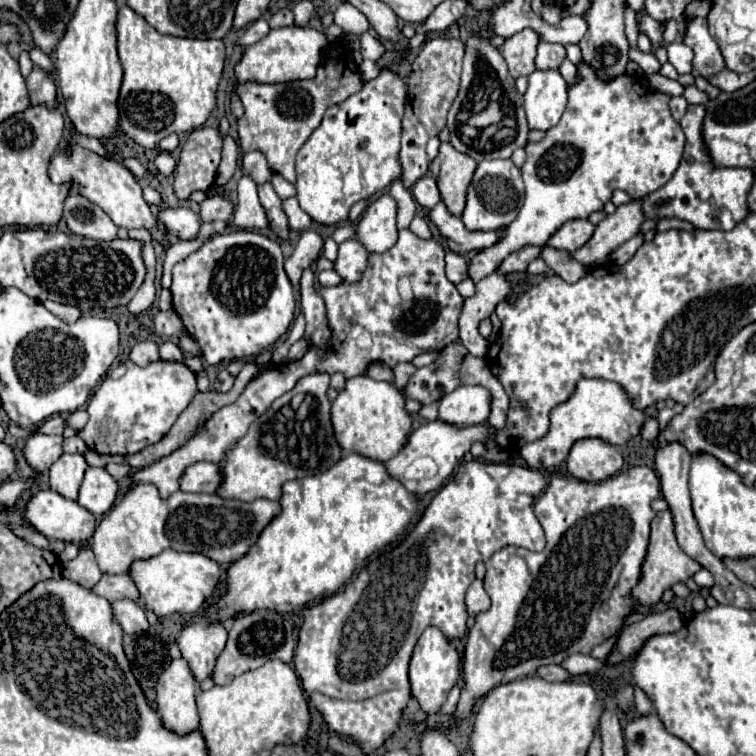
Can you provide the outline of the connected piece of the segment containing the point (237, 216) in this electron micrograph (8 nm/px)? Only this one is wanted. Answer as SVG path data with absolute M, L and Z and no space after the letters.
M242 176L238 182L238 208L234 212L234 226L248 230L262 230L268 226L266 212L258 202L256 182L250 176Z

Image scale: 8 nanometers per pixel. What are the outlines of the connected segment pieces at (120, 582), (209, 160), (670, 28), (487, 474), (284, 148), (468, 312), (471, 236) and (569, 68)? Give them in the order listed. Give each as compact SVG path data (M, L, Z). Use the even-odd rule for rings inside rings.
M102 574L102 580L92 588L92 592L96 592L96 596L104 596L108 602L114 602L120 598L138 600L138 590L128 574L120 574L120 576Z
M196 128L188 134L174 170L174 190L178 198L188 198L192 190L204 192L214 184L222 140L214 128Z
M670 20L670 22L666 22L666 26L664 26L664 36L662 36L662 46L664 48L668 48L672 42L682 42L682 38L684 38L684 32L686 32L686 24L684 22L674 22L674 20Z
M480 460L460 462L452 480L442 486L442 490L424 510L422 518L398 544L388 546L378 558L370 560L368 566L350 584L346 584L344 590L324 598L320 604L306 608L304 624L298 634L298 648L294 652L294 666L302 678L304 690L312 692L312 704L324 716L332 732L354 738L354 742L366 754L370 754L398 728L402 710L410 698L410 686L406 682L408 662L424 628L440 628L448 642L460 640L466 634L468 612L464 608L464 596L474 580L476 562L490 558L508 544L536 552L546 546L544 530L534 516L534 502L546 486L548 480L534 468L488 464Z
M334 44L324 54L318 74L312 80L292 82L292 84L256 84L246 82L238 86L240 100L244 104L244 116L238 120L238 140L240 150L252 152L260 150L274 174L284 176L288 182L296 182L294 158L300 146L318 128L324 112L348 96L356 94L364 82L360 80L360 68L350 58L350 48L346 44Z
M490 274L476 284L474 296L464 300L460 314L460 340L472 356L484 358L488 352L488 340L480 336L478 324L482 318L490 316L498 302L506 300L514 292L510 280L500 274Z
M440 202L436 204L436 208L430 208L428 212L430 222L438 228L442 242L446 244L448 250L452 252L460 252L460 254L468 254L468 252L478 252L482 248L492 246L502 230L494 230L494 232L470 232L466 230L464 222L456 216L452 216L446 206Z
M565 58L564 62L560 64L560 74L564 76L564 80L566 80L568 86L572 86L576 82L576 72L576 66L568 58Z

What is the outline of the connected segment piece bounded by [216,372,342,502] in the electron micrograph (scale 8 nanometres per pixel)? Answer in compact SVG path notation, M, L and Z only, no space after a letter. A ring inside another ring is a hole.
M312 372L304 380L296 382L296 388L276 398L272 408L258 420L254 420L248 432L228 448L224 464L224 484L216 488L216 494L224 500L254 502L256 498L278 500L282 484L300 476L314 476L342 458L342 448L334 440L330 424L330 400L326 390L330 376L326 372Z

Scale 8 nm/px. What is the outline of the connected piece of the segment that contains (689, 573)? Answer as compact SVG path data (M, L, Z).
M670 510L666 512L658 512L656 518L652 520L652 532L650 532L650 544L648 544L648 552L646 552L646 558L644 558L644 564L642 564L642 576L640 576L640 582L636 584L636 588L632 588L630 592L630 598L636 602L636 606L652 606L656 602L660 602L662 594L666 588L672 588L676 582L686 582L688 578L692 578L702 566L696 564L696 560L688 558L676 538L674 538L674 522L672 522L672 514Z

